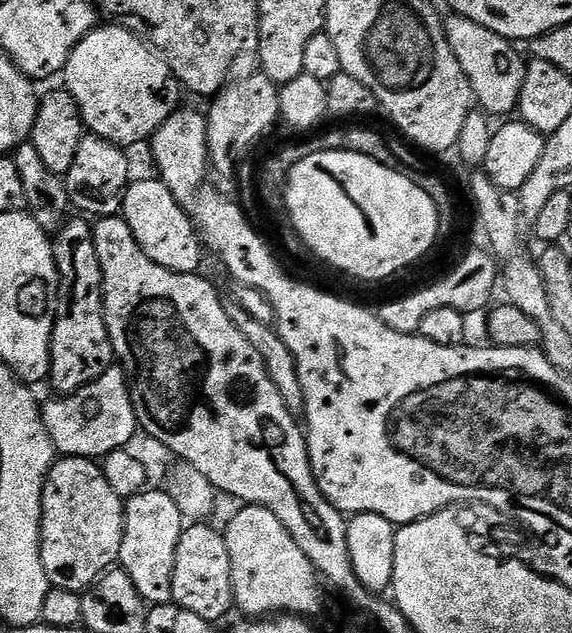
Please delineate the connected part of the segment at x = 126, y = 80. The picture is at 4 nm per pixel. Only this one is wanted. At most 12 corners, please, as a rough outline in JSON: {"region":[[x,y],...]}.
{"region":[[95,25],[64,88],[85,129],[123,148],[179,109],[168,64]]}

